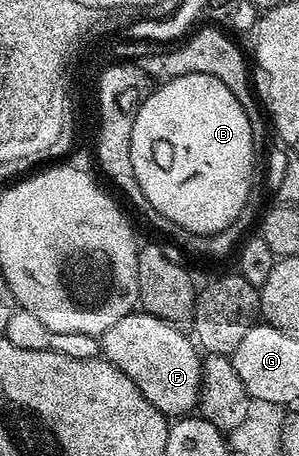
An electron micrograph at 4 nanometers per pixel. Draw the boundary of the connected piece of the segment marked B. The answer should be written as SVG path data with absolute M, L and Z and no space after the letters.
M184 74L184 78L167 80L155 88L140 107L132 127L132 163L140 189L152 207L184 230L202 235L222 231L236 221L255 183L256 155L248 115L227 86L208 74Z

